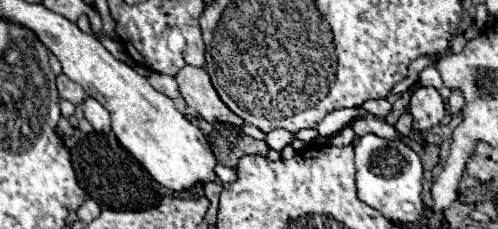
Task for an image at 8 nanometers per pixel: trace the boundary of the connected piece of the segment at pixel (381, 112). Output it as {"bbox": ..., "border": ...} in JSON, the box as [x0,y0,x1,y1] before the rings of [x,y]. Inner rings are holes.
{"bbox":[364,100,392,118],"border":[[[368,100],[368,102],[364,102],[364,108],[366,108],[366,112],[370,112],[378,118],[386,118],[392,110],[392,104],[388,100]]]}

